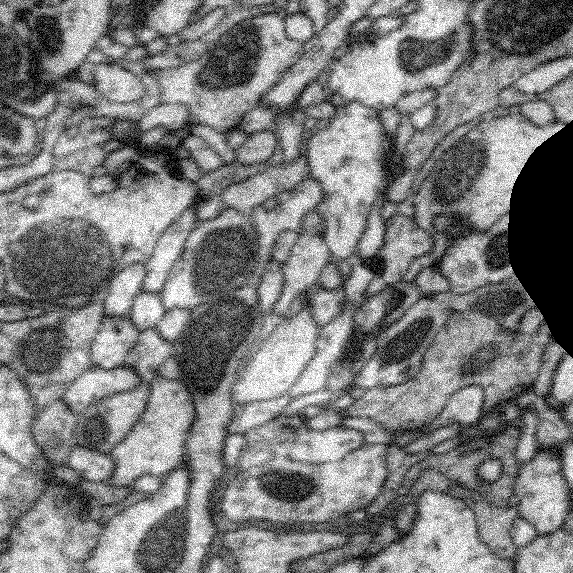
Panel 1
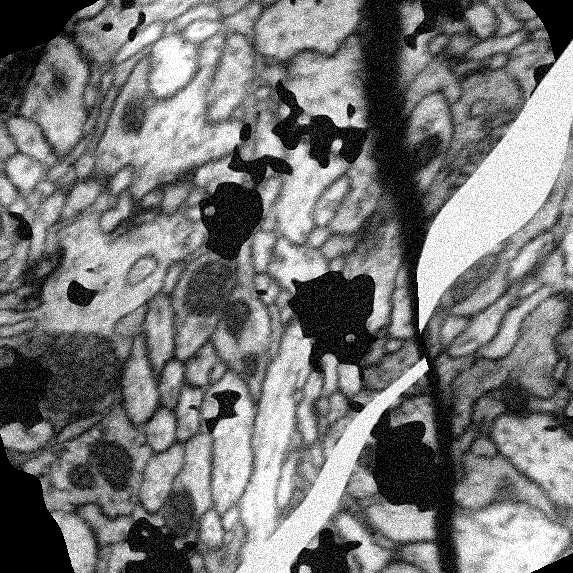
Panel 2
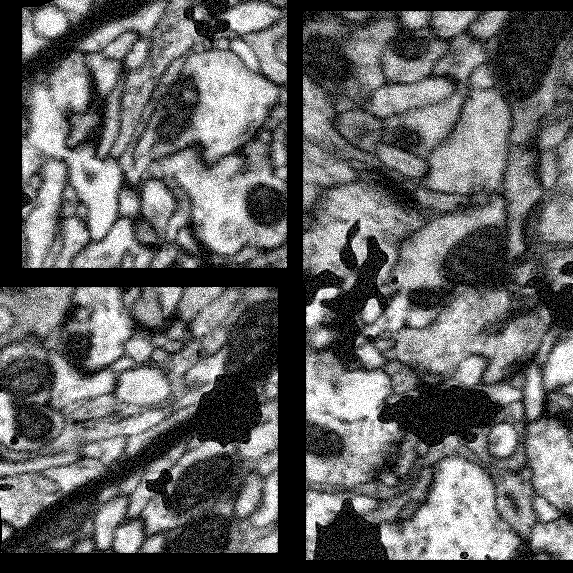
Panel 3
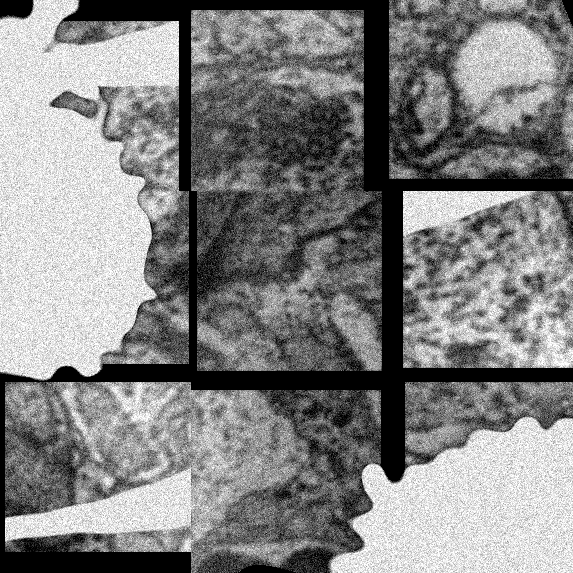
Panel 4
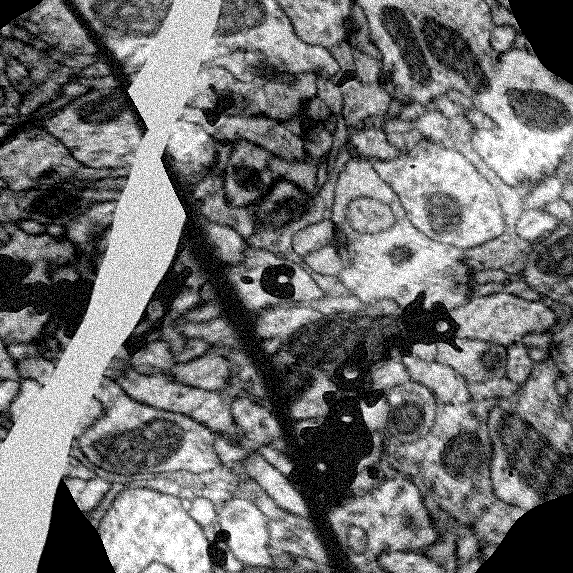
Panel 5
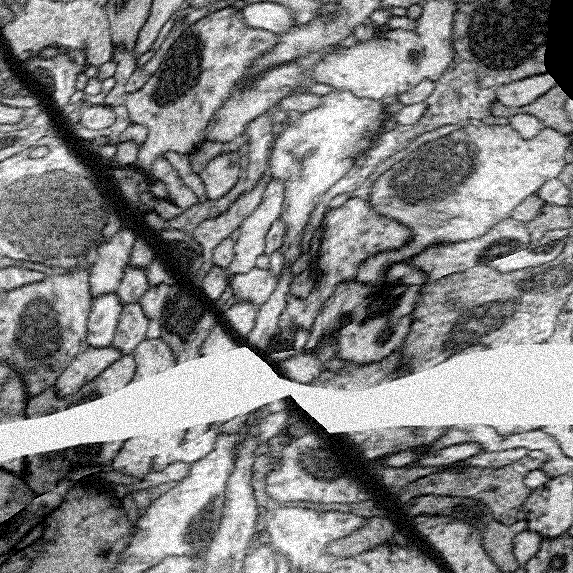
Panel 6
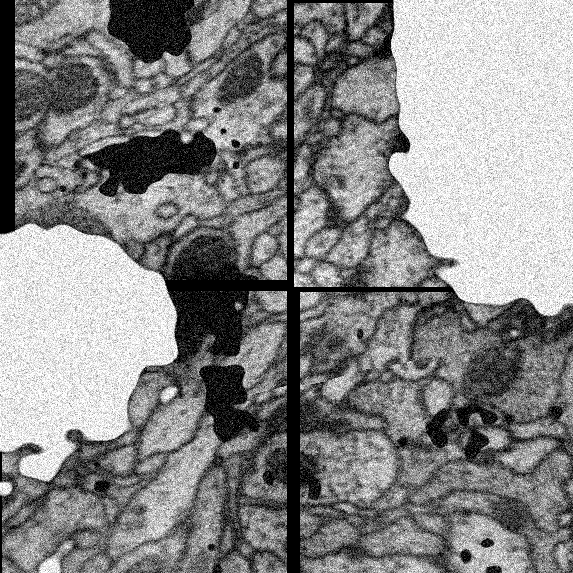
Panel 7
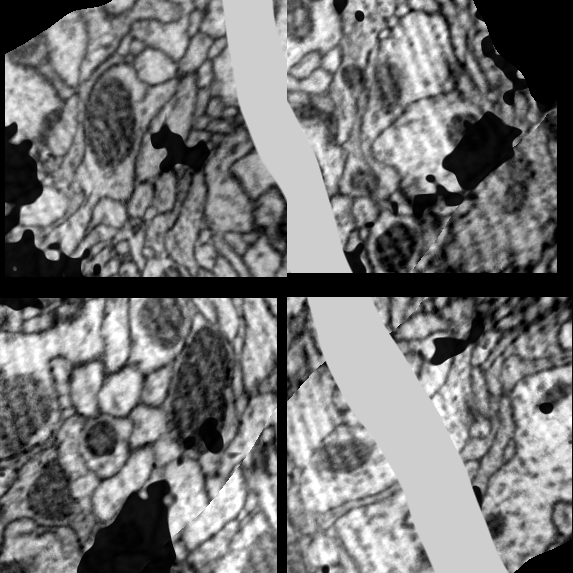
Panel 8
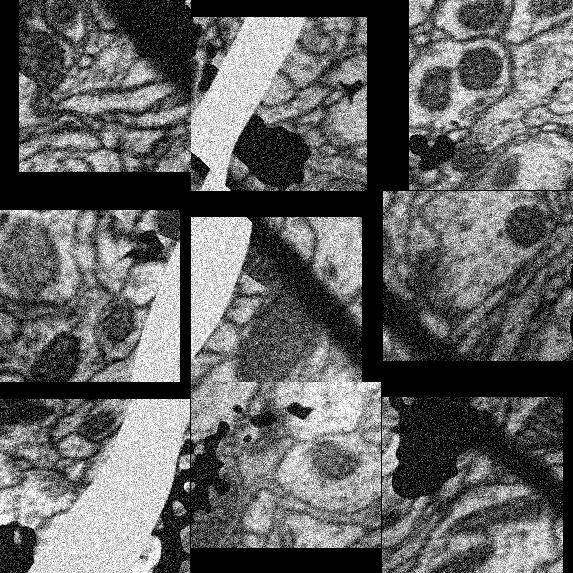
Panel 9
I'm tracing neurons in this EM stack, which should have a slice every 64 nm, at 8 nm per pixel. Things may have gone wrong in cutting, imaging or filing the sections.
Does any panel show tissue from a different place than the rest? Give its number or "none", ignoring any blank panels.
4

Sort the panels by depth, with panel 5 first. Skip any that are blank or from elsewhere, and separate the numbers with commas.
5, 9, 8, 3, 1, 6, 7, 2

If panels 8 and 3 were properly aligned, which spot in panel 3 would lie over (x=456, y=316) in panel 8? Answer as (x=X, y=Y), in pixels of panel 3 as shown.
(x=405, y=363)

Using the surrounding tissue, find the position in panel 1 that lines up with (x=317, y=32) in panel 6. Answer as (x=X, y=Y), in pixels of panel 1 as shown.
(x=323, y=44)

